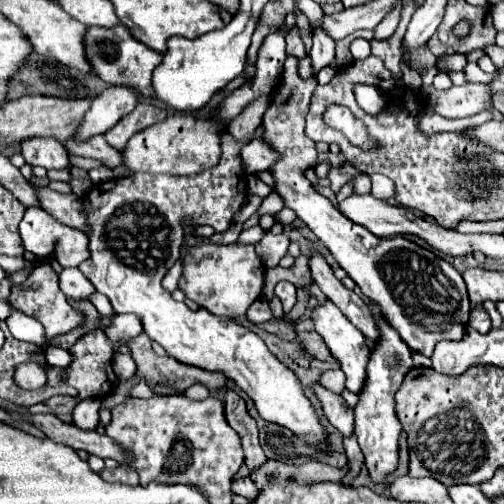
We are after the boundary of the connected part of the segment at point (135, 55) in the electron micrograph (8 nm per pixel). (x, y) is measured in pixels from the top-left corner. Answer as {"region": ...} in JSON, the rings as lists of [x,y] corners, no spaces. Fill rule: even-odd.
{"region":[[[125,26],[89,28],[87,36],[85,36],[85,44],[87,44],[87,58],[93,64],[97,76],[101,80],[105,80],[107,84],[113,84],[113,86],[127,84],[127,86],[137,88],[141,92],[141,96],[155,98],[155,92],[151,88],[151,74],[163,60],[163,56],[159,52],[155,52],[149,46],[145,46],[143,42],[135,40]]]}

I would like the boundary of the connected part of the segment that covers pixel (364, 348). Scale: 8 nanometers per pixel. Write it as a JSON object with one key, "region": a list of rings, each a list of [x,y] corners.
{"region":[[[329,300],[325,304],[319,304],[319,308],[313,312],[313,322],[315,322],[317,332],[323,336],[325,344],[329,346],[331,354],[339,360],[341,370],[345,372],[345,376],[347,376],[347,390],[353,392],[353,394],[359,394],[363,390],[365,380],[367,380],[367,360],[369,360],[369,354],[371,354],[371,346],[367,344],[367,338]]]}

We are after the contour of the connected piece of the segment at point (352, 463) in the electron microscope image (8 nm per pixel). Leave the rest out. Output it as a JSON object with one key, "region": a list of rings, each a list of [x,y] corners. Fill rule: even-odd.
{"region":[[[353,436],[353,438],[345,438],[343,444],[345,444],[347,458],[349,458],[349,470],[347,470],[347,474],[341,478],[341,484],[351,484],[351,482],[357,478],[357,474],[361,472],[361,466],[363,466],[365,460],[363,460],[363,452],[361,452],[355,436]]]}

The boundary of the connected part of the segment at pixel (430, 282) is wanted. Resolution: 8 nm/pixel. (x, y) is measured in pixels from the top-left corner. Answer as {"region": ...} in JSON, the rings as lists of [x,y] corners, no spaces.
{"region":[[[289,56],[285,62],[285,70],[283,70],[283,84],[281,84],[281,96],[275,96],[273,102],[269,104],[265,116],[263,116],[263,140],[267,144],[271,144],[279,154],[281,160],[271,168],[271,174],[277,180],[277,188],[275,192],[285,200],[285,206],[295,210],[297,218],[301,218],[311,232],[329,248],[329,252],[333,254],[333,258],[337,260],[337,264],[355,280],[355,284],[361,288],[361,292],[379,306],[383,318],[387,320],[387,324],[391,324],[391,328],[397,330],[397,334],[401,336],[401,340],[413,350],[413,352],[421,352],[423,356],[431,356],[433,348],[437,342],[441,340],[461,340],[465,334],[465,326],[469,320],[469,312],[471,312],[471,302],[467,296],[467,288],[465,282],[461,278],[461,274],[443,258],[439,258],[435,252],[421,248],[413,242],[409,242],[407,238],[395,236],[395,238],[379,238],[375,234],[371,234],[367,228],[353,224],[351,220],[347,220],[343,214],[339,214],[339,210],[325,198],[321,196],[313,184],[305,178],[305,170],[313,166],[313,162],[317,160],[317,150],[315,150],[315,142],[311,138],[305,136],[305,116],[309,112],[309,102],[313,96],[313,90],[317,86],[315,78],[299,78],[297,74],[297,58]]]}

